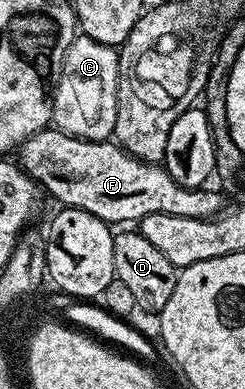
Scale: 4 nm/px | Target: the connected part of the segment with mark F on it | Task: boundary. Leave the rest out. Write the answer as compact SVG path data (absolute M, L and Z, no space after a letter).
M47 127L17 146L17 153L16 161L20 168L45 192L47 189L59 201L57 203L59 206L83 209L107 223L115 223L114 221L137 223L144 215L157 213L180 215L188 219L204 219L217 217L227 208L225 199L216 190L210 189L211 187L200 189L180 187L180 183L176 183L176 179L172 179L172 175L168 175L168 171L161 164L136 159L110 139L85 141L79 137L70 137L59 129Z

